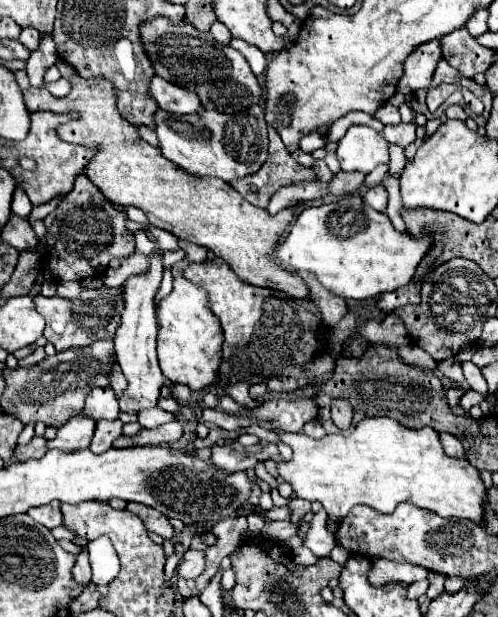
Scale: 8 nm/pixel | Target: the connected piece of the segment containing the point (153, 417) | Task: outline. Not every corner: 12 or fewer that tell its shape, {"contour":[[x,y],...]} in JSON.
{"contour":[[143,409],[139,423],[143,427],[159,427],[175,421],[175,415],[159,409]]}

